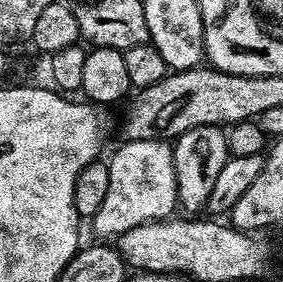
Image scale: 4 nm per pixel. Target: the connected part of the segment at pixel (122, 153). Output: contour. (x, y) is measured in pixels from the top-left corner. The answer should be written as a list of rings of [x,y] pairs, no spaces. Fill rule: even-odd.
[[[131,140],[122,145],[113,157],[108,157],[111,182],[107,186],[107,194],[103,197],[103,206],[91,217],[93,232],[97,235],[94,237],[97,238],[116,238],[140,224],[172,217],[178,207],[172,143],[164,140]]]

